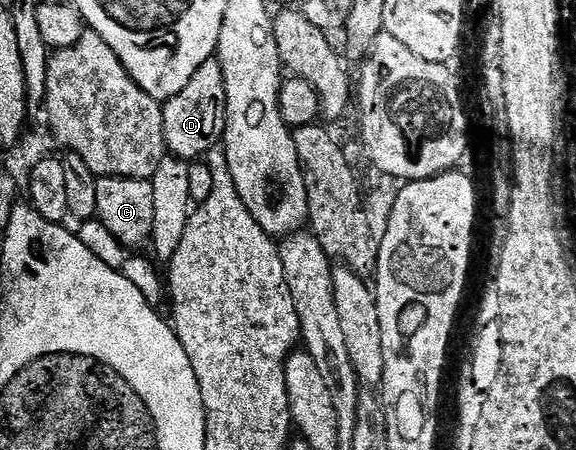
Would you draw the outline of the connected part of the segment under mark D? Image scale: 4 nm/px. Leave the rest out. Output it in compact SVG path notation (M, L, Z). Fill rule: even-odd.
M216 57L209 58L191 76L187 88L163 106L163 132L168 153L184 160L201 160L222 141L227 112L227 91L223 68Z

